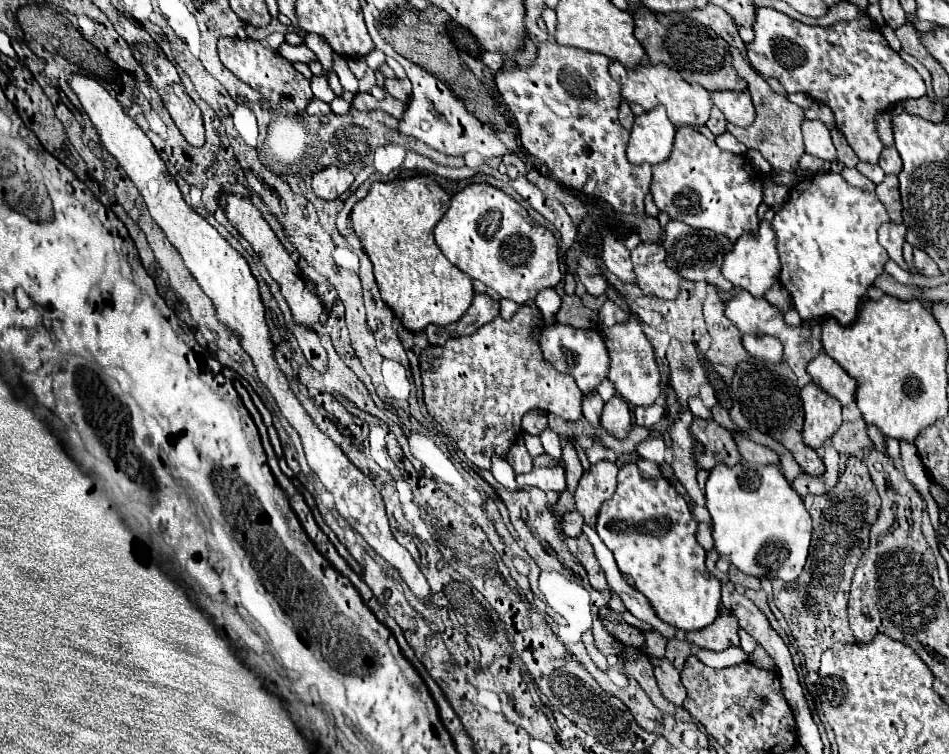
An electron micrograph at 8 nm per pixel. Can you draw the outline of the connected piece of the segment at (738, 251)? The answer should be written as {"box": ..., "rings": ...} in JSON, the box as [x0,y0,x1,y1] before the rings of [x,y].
{"box":[721,220,781,298],"rings":[[[759,220],[759,232],[755,236],[747,232],[747,236],[741,236],[737,240],[733,250],[725,256],[725,262],[721,268],[727,280],[731,280],[735,286],[749,290],[755,298],[761,298],[771,288],[771,284],[775,282],[775,274],[779,274],[779,270],[781,270],[781,262],[777,252],[777,236],[775,236],[775,230],[771,228],[771,222],[767,220]]]}

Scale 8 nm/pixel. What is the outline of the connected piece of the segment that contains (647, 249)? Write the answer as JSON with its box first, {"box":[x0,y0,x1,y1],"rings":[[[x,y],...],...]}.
{"box":[619,242,681,300],"rings":[[[643,242],[631,252],[633,260],[633,272],[635,272],[635,284],[623,284],[619,286],[619,292],[633,300],[637,296],[659,296],[665,300],[673,300],[679,294],[681,288],[681,276],[679,272],[671,270],[667,266],[667,252],[661,244],[649,244]]]}

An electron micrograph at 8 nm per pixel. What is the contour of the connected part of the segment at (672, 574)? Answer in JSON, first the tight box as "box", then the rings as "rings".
{"box":[595,464,721,632],"rings":[[[625,464],[623,468],[619,468],[617,488],[613,496],[601,506],[595,528],[605,546],[613,552],[619,570],[635,580],[635,588],[649,598],[659,618],[685,632],[701,630],[713,624],[719,614],[721,602],[721,584],[705,568],[705,550],[695,540],[695,528],[697,522],[689,510],[687,500],[665,478],[659,480],[641,478],[635,464]]]}

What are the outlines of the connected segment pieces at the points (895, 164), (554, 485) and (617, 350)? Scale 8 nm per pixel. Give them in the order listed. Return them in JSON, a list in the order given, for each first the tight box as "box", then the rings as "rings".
[{"box":[879,146,901,174],"rings":[[[887,146],[881,152],[879,166],[883,168],[885,174],[899,174],[901,172],[901,160],[899,160],[899,154],[897,154],[897,148],[895,146]]]},{"box":[517,464,565,492],"rings":[[[561,464],[551,468],[533,468],[527,474],[517,476],[519,488],[537,486],[543,492],[563,492],[565,490],[565,468]]]},{"box":[601,314,663,406],"rings":[[[629,314],[629,318],[625,322],[603,328],[601,334],[603,334],[607,352],[609,352],[607,378],[613,382],[615,392],[633,406],[651,406],[651,404],[659,402],[659,398],[663,396],[661,372],[659,372],[657,360],[653,356],[653,346],[649,344],[649,340],[643,332],[641,320],[635,314]]]}]

